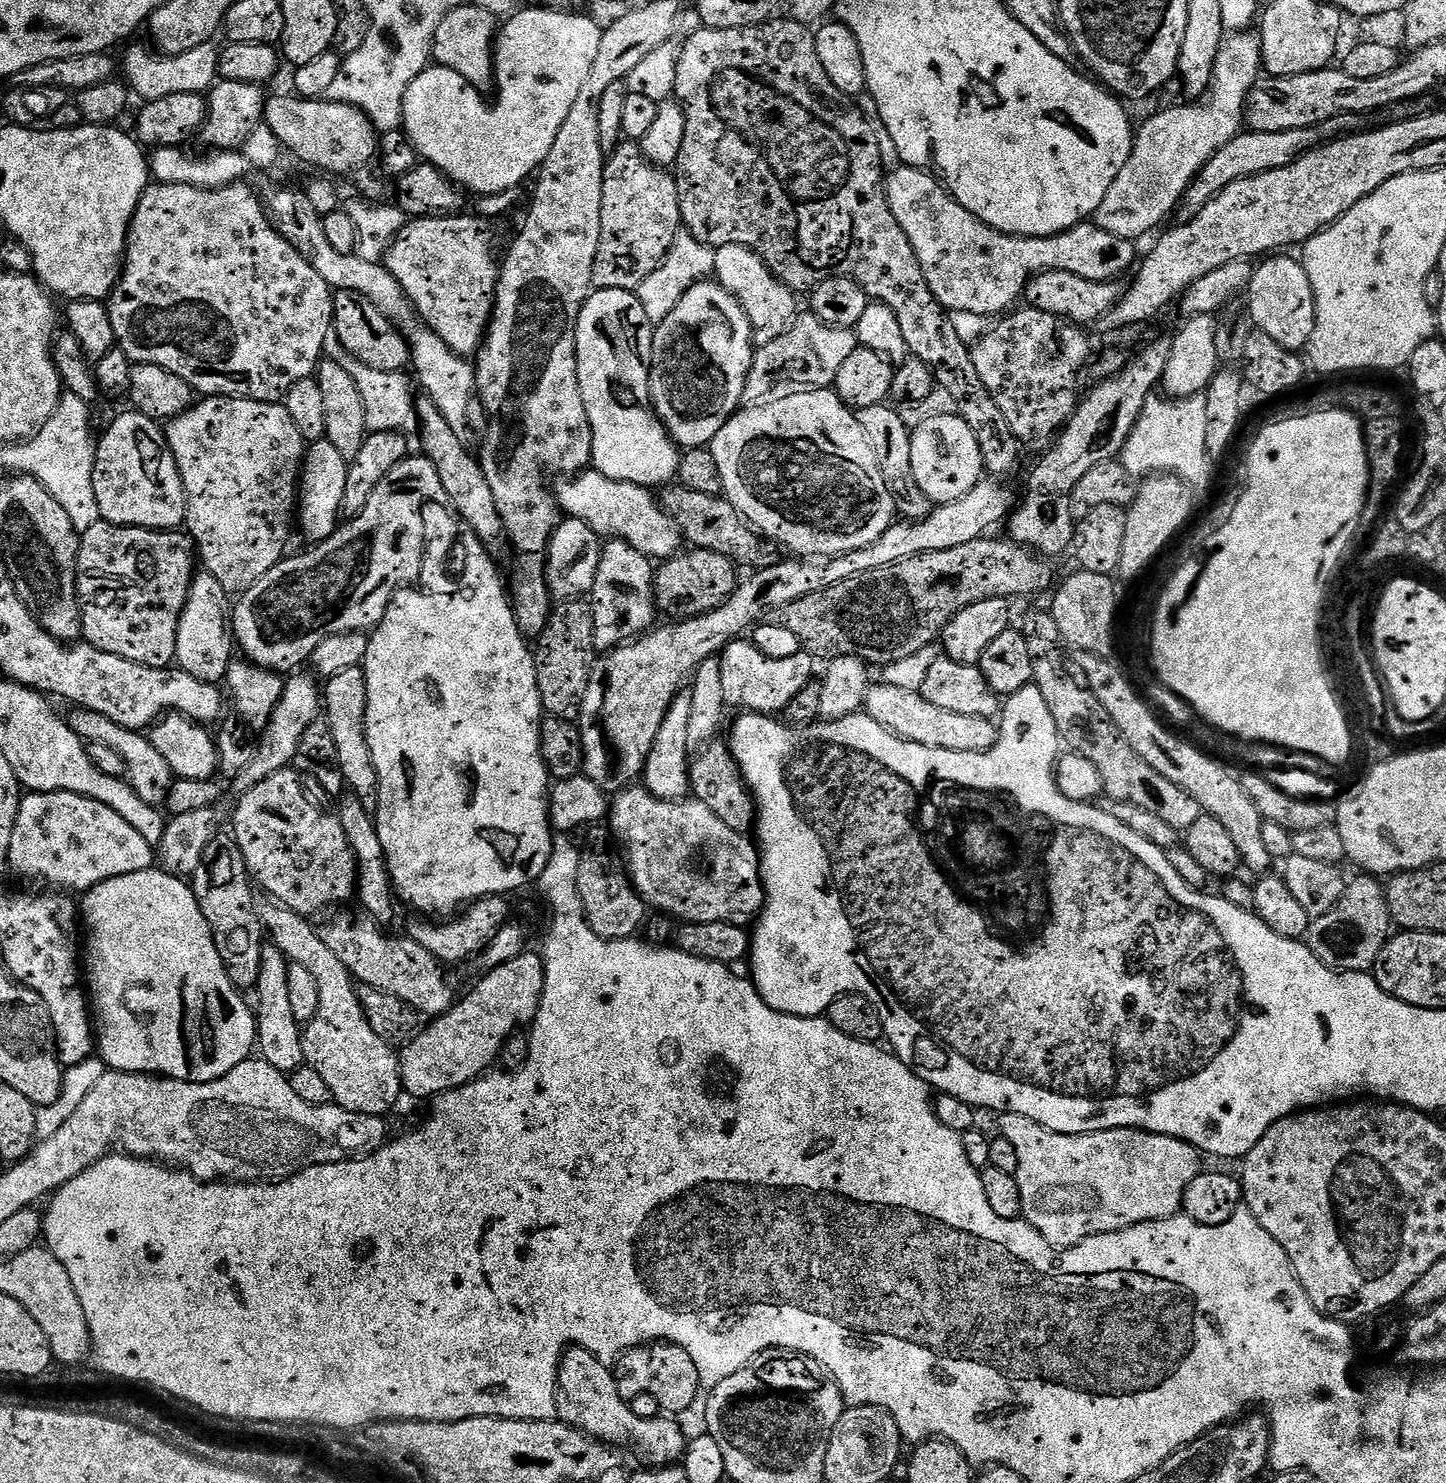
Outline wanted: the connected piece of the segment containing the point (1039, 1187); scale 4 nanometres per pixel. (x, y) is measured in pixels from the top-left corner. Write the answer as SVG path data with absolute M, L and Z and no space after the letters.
M1013 1112L1003 1113L999 1120L999 1135L1006 1137L1009 1142L1013 1143L1014 1150L1018 1150L1018 1170L1014 1175L1022 1194L1023 1219L1027 1220L1030 1226L1034 1226L1034 1230L1038 1230L1046 1238L1046 1242L1050 1242L1050 1246L1061 1250L1073 1248L1074 1245L1081 1244L1083 1240L1091 1236L1126 1230L1151 1220L1168 1220L1172 1216L1177 1215L1184 1207L1186 1188L1190 1186L1190 1182L1194 1182L1194 1178L1200 1175L1202 1171L1202 1165L1200 1165L1202 1153L1193 1144L1188 1144L1186 1141L1179 1140L1173 1136L1154 1134L1138 1128L1111 1128L1105 1132L1083 1132L1080 1136L1071 1136L1070 1134L1058 1134L1054 1130L1034 1122L1034 1118L1026 1118L1022 1114L1014 1114Z

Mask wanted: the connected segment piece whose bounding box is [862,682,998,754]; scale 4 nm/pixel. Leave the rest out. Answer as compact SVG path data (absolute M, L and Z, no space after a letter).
M883 682L873 683L864 700L863 711L874 722L886 726L904 740L918 742L918 746L930 746L934 750L954 750L962 754L985 752L996 745L998 728L992 720L977 718L974 714L953 714L934 706L920 692L901 690Z

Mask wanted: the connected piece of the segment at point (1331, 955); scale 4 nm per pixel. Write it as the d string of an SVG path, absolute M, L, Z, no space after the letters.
M1371 874L1357 877L1357 880L1347 881L1342 898L1329 912L1311 921L1306 935L1306 943L1312 953L1327 968L1336 972L1368 972L1375 969L1378 954L1382 954L1394 928L1384 893L1385 885Z

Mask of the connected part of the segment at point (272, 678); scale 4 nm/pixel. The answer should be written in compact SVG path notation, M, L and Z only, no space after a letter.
M244 658L233 659L231 666L228 667L226 692L230 697L230 712L236 715L240 728L232 728L229 732L224 732L218 736L218 751L223 771L236 774L243 769L246 763L243 748L244 739L247 736L253 736L253 738L263 736L266 726L282 698L284 681L285 677L281 673L272 672L268 668L259 668L257 664Z

